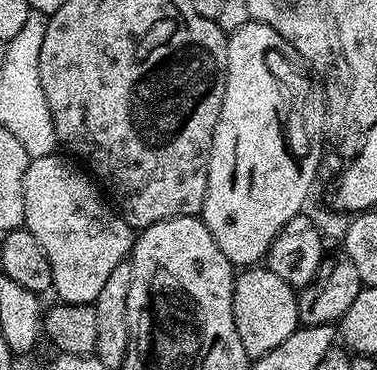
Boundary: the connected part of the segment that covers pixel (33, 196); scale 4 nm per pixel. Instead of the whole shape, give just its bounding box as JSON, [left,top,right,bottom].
[22,153,134,304]

